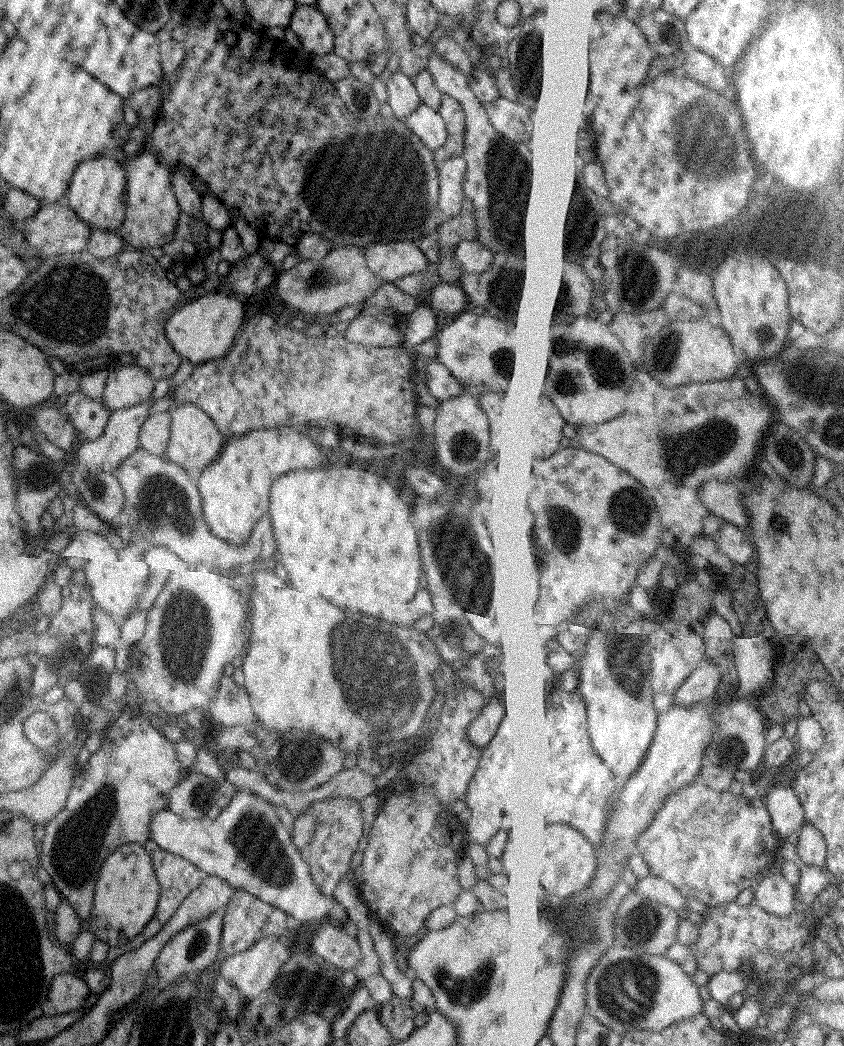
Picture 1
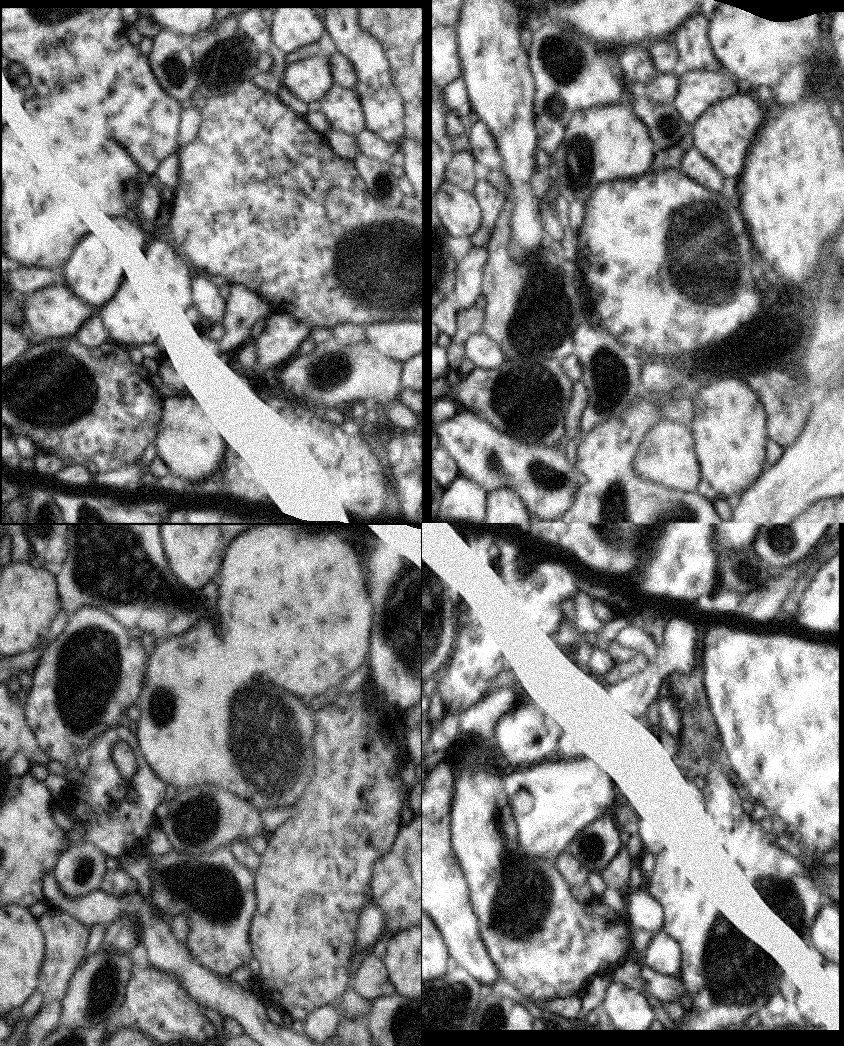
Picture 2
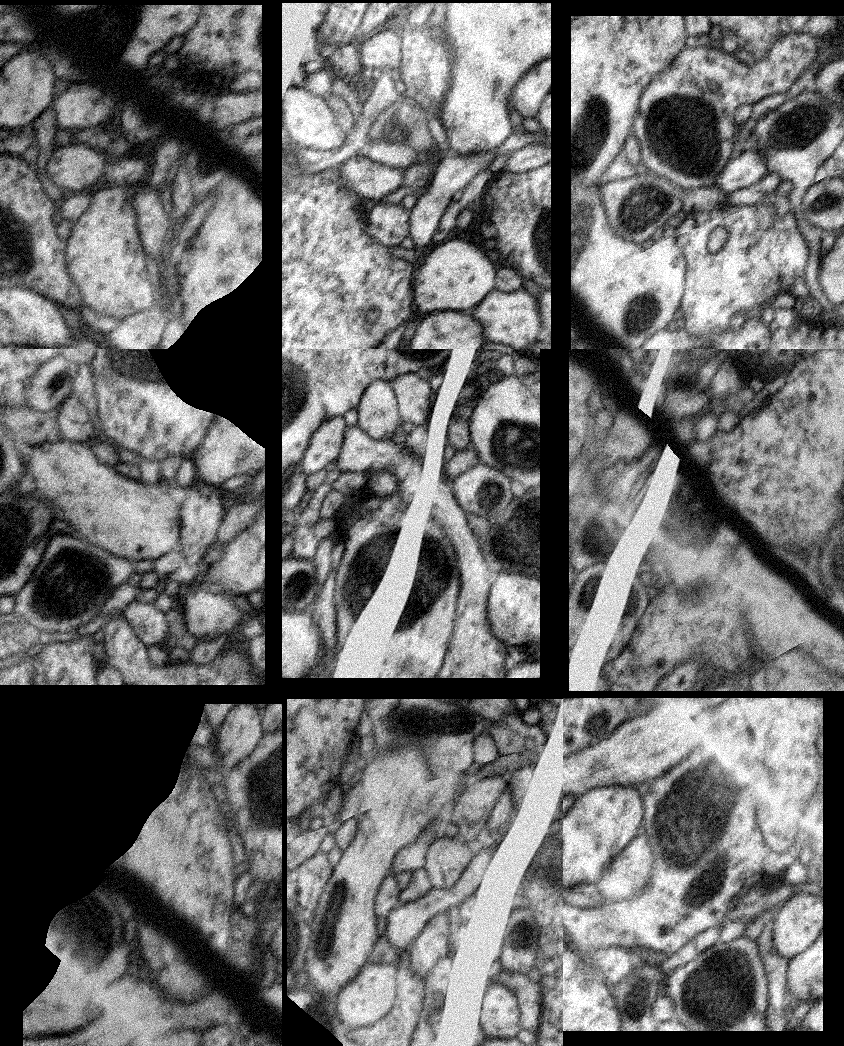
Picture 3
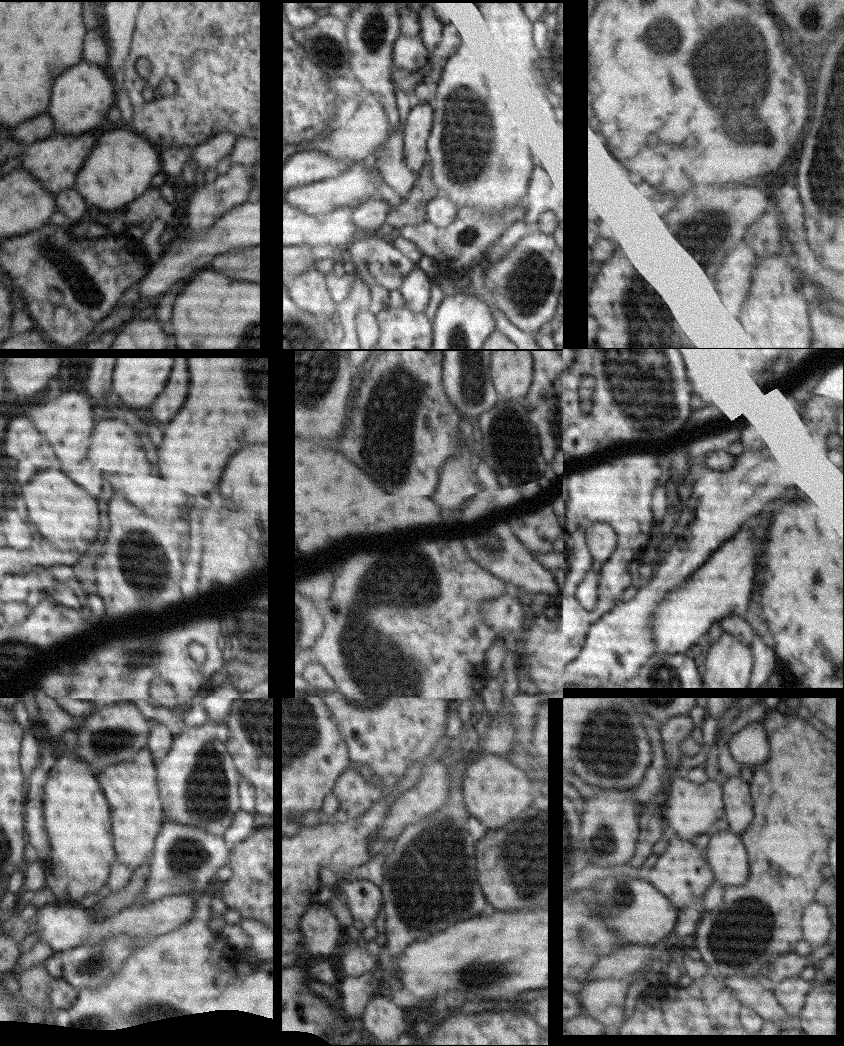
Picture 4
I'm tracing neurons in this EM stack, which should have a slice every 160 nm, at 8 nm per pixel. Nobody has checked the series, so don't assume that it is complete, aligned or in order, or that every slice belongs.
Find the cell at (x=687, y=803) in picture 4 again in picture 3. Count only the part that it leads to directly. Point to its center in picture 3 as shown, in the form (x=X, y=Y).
(x=473, y=658)

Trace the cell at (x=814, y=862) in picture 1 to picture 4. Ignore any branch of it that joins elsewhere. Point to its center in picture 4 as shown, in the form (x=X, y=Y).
(x=739, y=811)

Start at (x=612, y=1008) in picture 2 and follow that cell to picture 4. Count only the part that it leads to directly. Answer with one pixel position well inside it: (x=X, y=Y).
(x=731, y=865)

